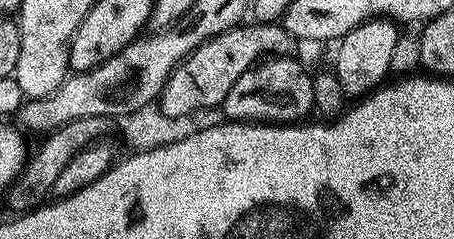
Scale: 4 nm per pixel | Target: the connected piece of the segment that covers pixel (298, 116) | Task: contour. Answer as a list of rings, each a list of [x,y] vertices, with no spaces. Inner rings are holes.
[[[270,57],[250,67],[228,89],[220,111],[230,121],[257,121],[259,123],[296,123],[311,114],[314,105],[314,80],[294,57]]]

